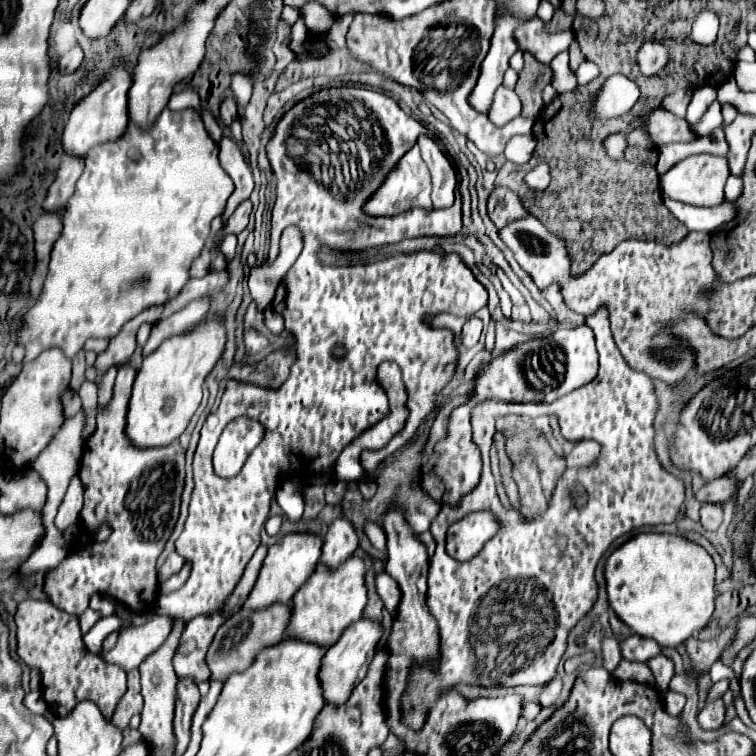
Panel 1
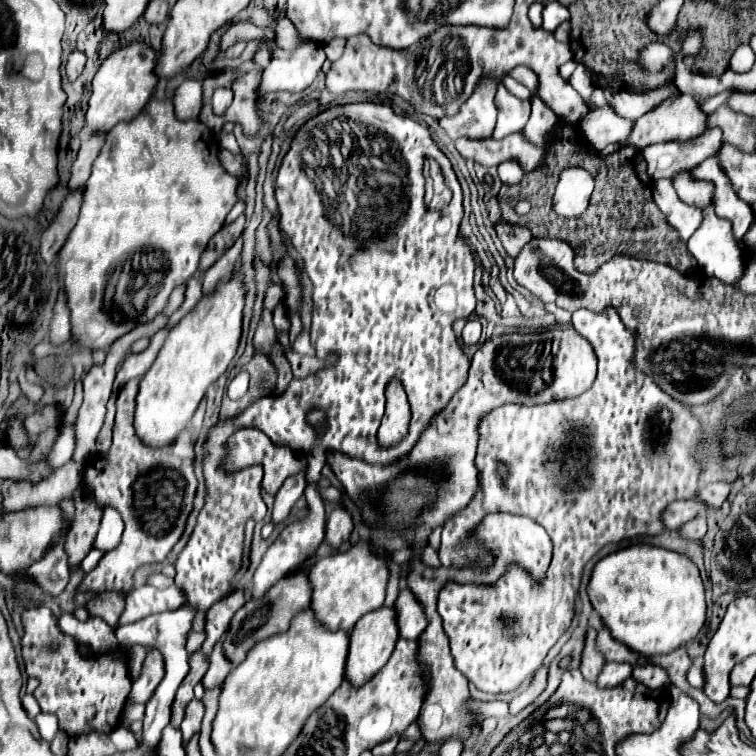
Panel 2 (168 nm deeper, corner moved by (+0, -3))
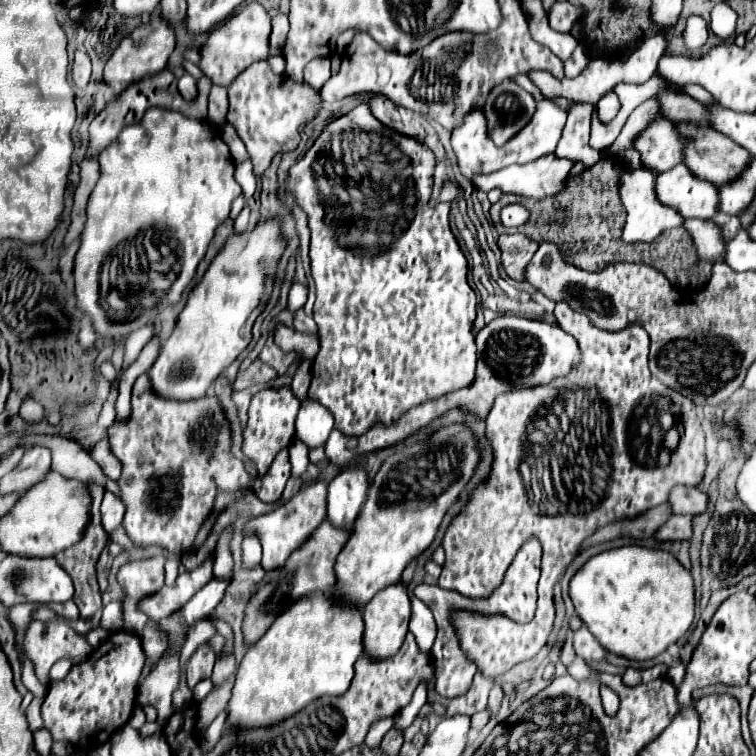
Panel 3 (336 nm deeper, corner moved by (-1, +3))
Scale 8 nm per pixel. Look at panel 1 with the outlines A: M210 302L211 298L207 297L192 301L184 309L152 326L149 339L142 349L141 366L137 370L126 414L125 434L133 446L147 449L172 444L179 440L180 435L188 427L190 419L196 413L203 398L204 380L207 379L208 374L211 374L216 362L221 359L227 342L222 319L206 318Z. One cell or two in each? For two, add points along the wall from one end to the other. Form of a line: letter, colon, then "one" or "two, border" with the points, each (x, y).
A: two, border (206, 318), (190, 330), (170, 336), (152, 352), (142, 356)

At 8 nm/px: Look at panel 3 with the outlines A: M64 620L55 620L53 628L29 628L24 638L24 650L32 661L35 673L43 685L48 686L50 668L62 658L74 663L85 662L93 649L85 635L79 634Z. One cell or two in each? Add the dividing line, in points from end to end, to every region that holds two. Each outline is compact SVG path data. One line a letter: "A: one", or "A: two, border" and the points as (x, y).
A: one

